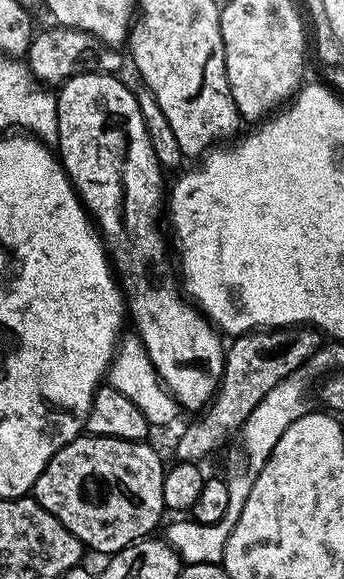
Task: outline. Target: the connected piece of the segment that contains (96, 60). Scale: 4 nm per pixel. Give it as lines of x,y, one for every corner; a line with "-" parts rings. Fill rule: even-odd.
49,26
37,33
30,48
26,52
24,61
30,69
30,73
39,85
54,90
66,83
73,76
81,72
92,74
108,74
109,76
121,73
122,56
113,44
100,42
92,34
75,28
64,28
61,26

